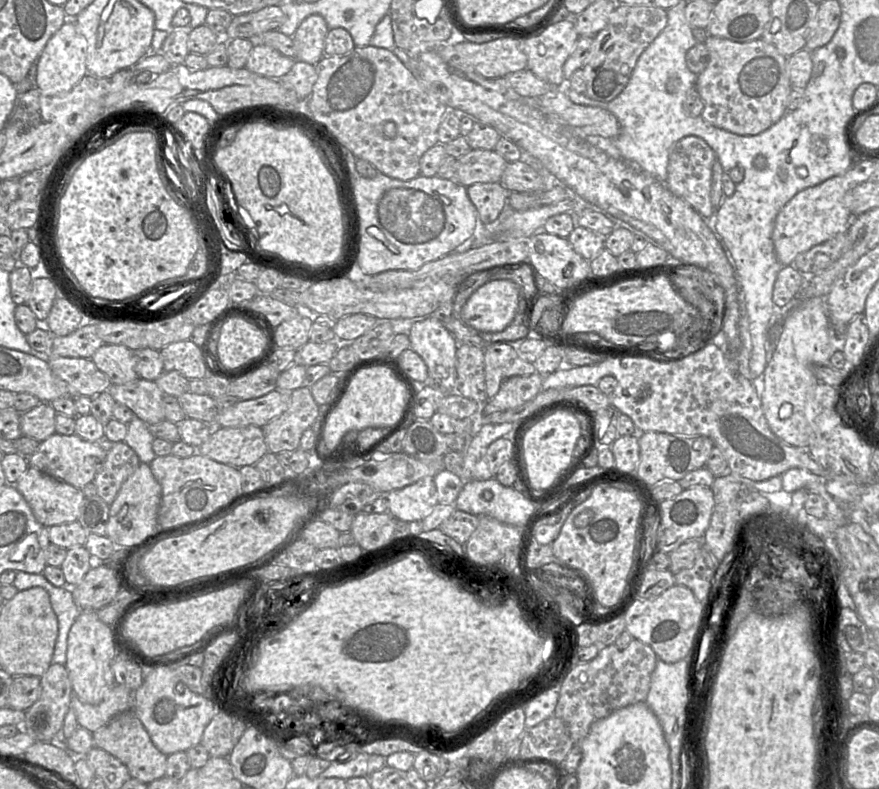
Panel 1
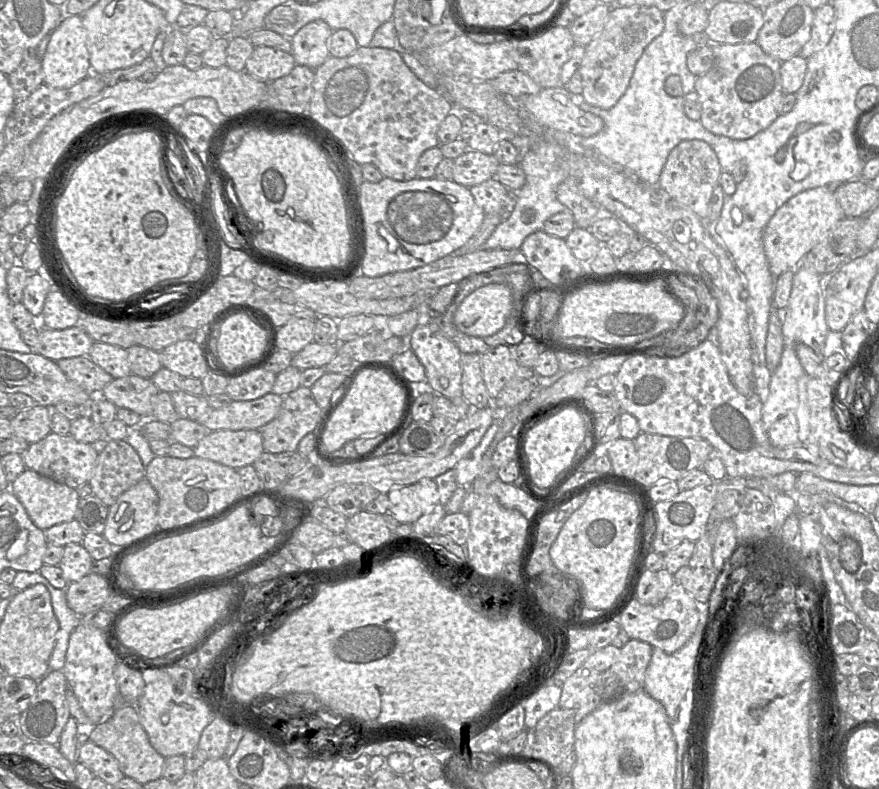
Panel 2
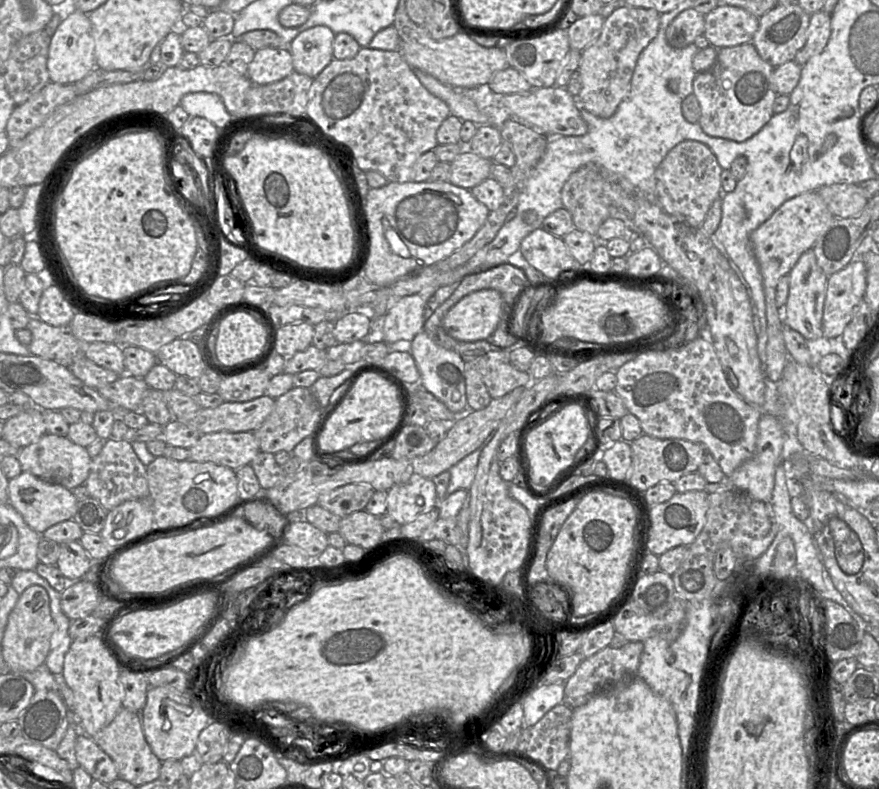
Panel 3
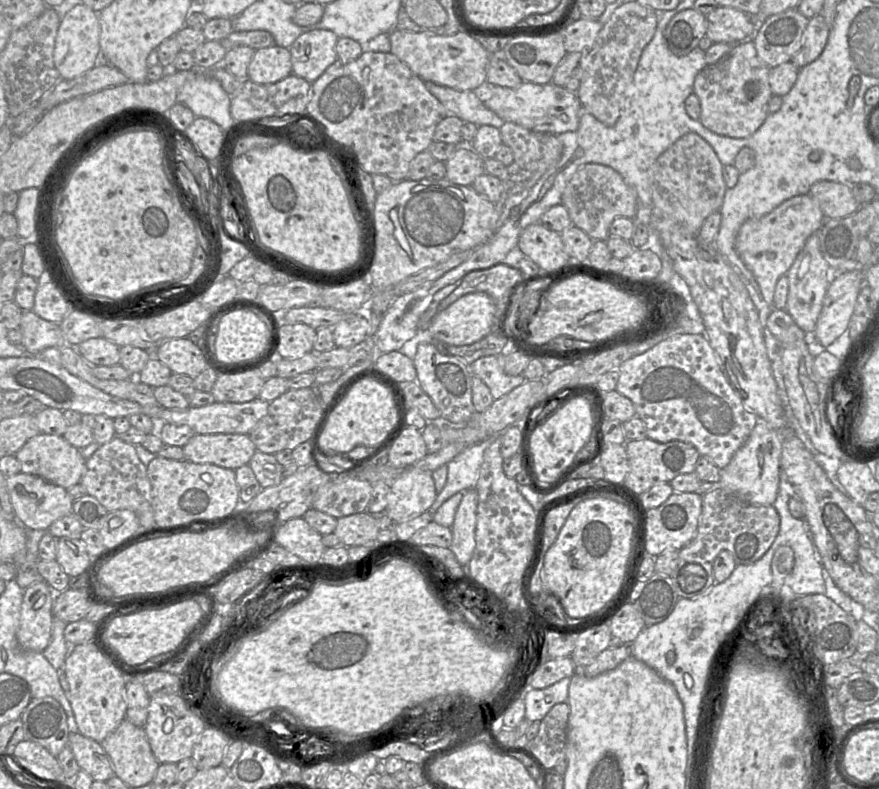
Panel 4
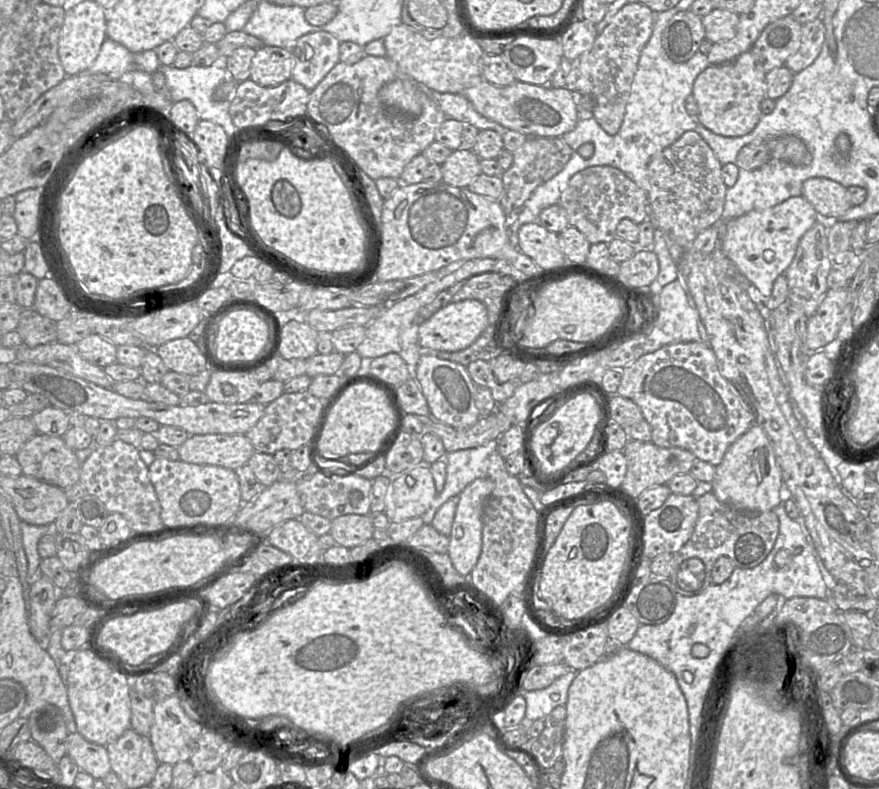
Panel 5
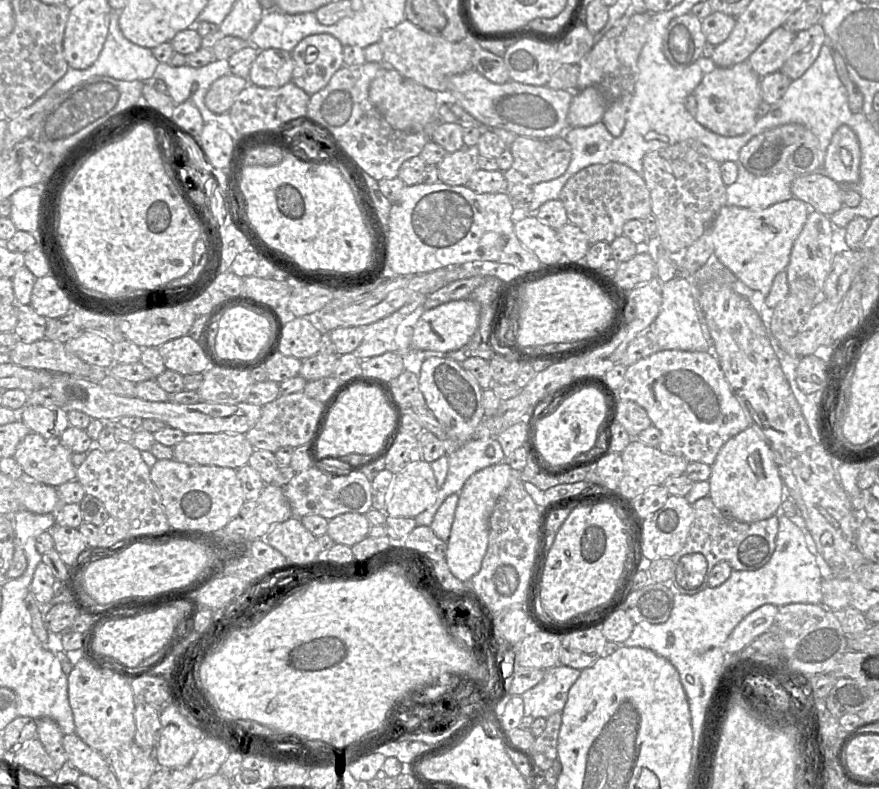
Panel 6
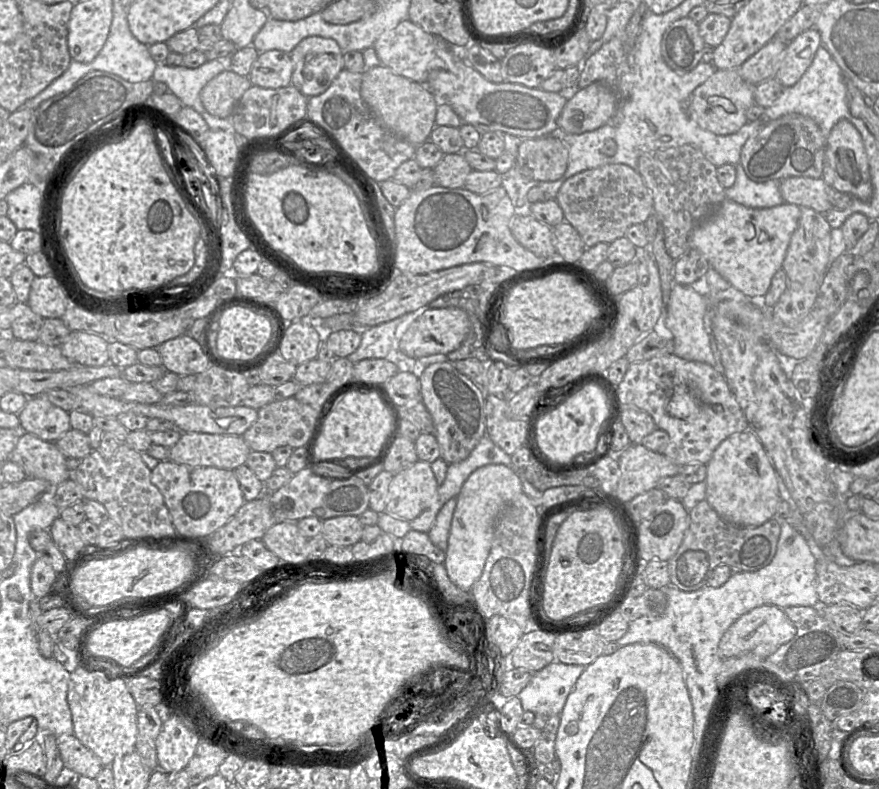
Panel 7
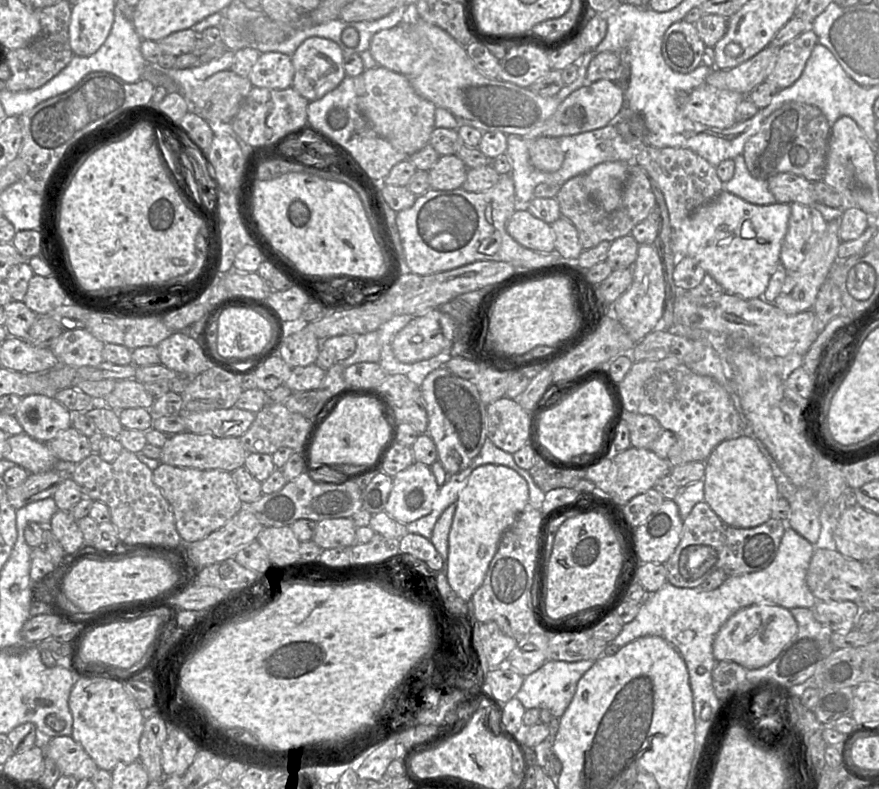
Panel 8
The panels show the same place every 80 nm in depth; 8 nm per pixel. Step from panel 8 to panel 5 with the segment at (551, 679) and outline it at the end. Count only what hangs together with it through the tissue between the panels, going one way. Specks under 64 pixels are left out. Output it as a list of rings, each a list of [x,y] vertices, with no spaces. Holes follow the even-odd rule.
[[[569,670],[563,676],[554,680],[548,687],[538,690],[521,690],[526,701],[525,717],[531,720],[545,718],[559,705],[565,705],[568,700],[568,690],[577,671]]]

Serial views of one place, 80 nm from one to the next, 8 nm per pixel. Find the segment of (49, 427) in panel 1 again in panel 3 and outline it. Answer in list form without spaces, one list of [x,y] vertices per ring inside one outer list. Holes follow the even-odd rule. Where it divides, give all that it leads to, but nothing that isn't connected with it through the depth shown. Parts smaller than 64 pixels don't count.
[[[32,407],[4,422],[2,438],[16,447],[25,447],[46,433],[44,412]]]

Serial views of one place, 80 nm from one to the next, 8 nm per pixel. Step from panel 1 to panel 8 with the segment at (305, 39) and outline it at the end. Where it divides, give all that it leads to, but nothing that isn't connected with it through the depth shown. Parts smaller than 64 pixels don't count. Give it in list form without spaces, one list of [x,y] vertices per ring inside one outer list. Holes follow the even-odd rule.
[[[307,38],[291,55],[294,68],[292,87],[309,102],[321,99],[335,89],[346,76],[343,55],[340,47],[330,39]]]

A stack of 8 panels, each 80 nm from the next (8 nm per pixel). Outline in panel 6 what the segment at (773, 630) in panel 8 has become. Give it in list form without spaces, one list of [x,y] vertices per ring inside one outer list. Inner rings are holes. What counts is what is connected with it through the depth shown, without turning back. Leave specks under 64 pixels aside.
[[[765,604],[752,611],[733,629],[723,645],[726,655],[740,652],[754,639],[769,630],[778,607],[773,604]]]

